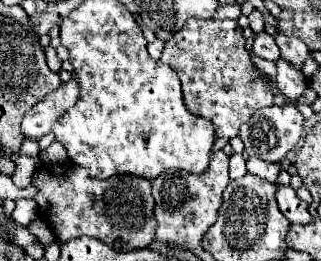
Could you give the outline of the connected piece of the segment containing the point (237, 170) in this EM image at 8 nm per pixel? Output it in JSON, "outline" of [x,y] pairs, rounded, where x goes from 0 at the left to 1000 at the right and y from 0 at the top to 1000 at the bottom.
{"outline":[[[723,590],[717,598],[717,682],[741,690],[766,667],[766,621],[754,605],[754,590]]]}

